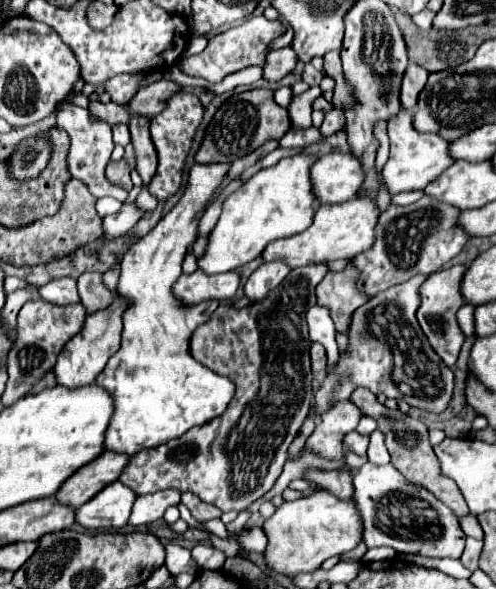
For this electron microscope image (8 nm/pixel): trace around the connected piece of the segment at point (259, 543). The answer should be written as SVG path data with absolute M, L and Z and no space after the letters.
M253 527L253 529L243 529L241 535L235 537L245 549L257 549L263 551L267 547L267 535L261 527Z

